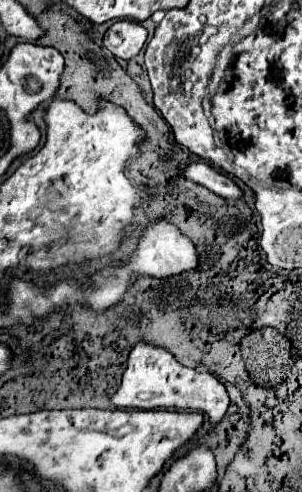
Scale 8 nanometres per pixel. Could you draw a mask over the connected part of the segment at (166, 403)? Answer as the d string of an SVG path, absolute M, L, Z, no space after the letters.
M138 341L126 361L126 371L118 391L110 397L110 403L118 409L184 409L196 411L208 417L210 423L218 423L228 409L226 387L208 371L196 371L180 365L166 349Z

